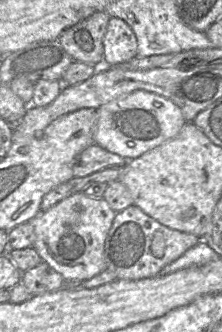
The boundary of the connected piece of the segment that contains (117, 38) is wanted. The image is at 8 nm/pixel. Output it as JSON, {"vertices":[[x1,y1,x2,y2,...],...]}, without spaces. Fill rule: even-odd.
{"vertices":[[111,17,104,36,103,64,115,66,137,56,138,41,132,28,121,18]]}

